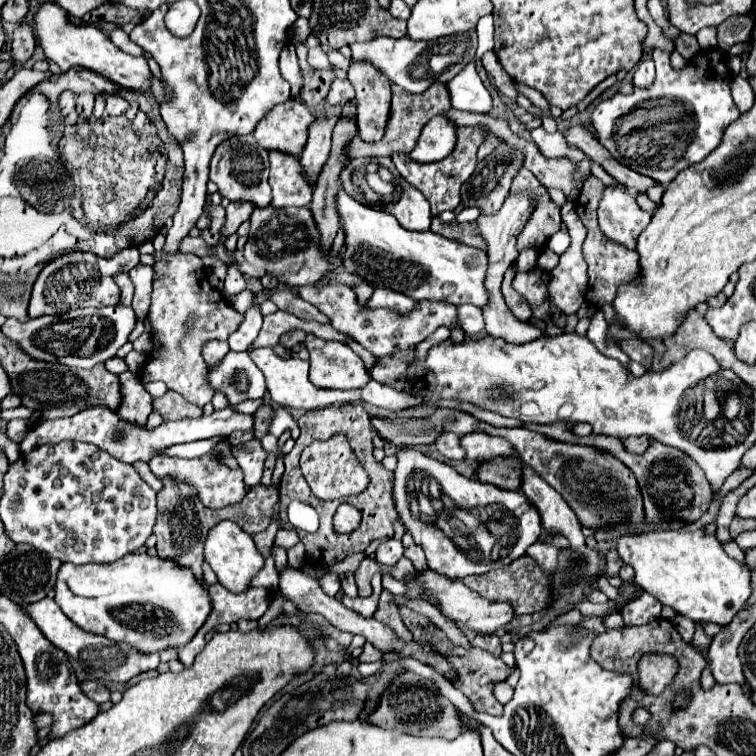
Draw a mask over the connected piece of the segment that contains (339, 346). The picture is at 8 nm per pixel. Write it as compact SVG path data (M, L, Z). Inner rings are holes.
M315 335L305 337L309 351L309 379L323 389L357 389L371 381L363 361L349 345L339 341L323 341Z

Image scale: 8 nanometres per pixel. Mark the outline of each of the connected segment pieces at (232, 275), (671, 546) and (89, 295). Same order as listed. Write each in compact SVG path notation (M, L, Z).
M229 265L229 273L225 277L225 287L223 293L239 293L245 289L245 277L237 271L235 265Z
M661 529L621 535L617 539L617 551L623 563L635 569L635 583L643 587L643 591L693 621L727 625L751 595L751 571L747 565L727 557L717 537L707 535L705 529L691 533Z
M127 247L113 259L101 259L93 253L65 253L51 261L35 281L31 303L29 303L29 317L35 319L39 315L61 315L69 309L77 307L107 307L119 303L121 289L115 283L117 273L129 273L139 263L139 249Z

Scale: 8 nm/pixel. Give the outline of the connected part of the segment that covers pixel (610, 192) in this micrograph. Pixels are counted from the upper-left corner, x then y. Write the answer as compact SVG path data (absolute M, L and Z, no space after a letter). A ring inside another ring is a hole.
M609 185L599 201L599 227L601 231L619 245L635 249L639 233L649 225L651 215L643 211L635 197L631 197L623 187Z

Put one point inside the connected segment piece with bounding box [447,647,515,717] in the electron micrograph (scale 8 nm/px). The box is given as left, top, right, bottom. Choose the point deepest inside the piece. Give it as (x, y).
(478, 671)

